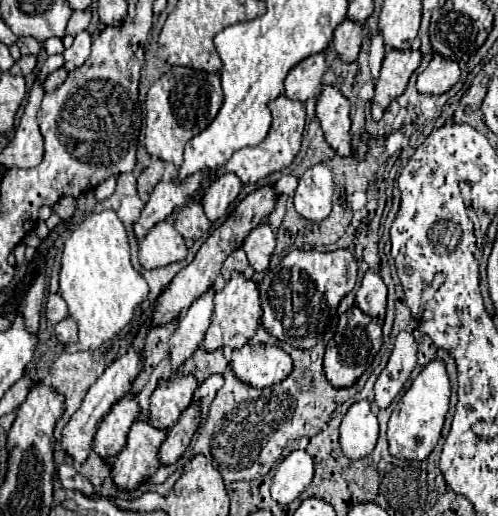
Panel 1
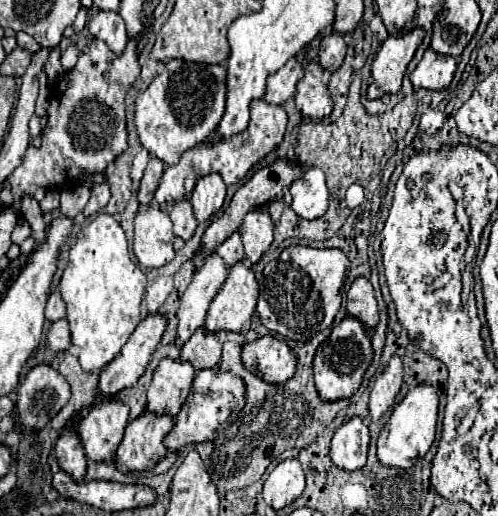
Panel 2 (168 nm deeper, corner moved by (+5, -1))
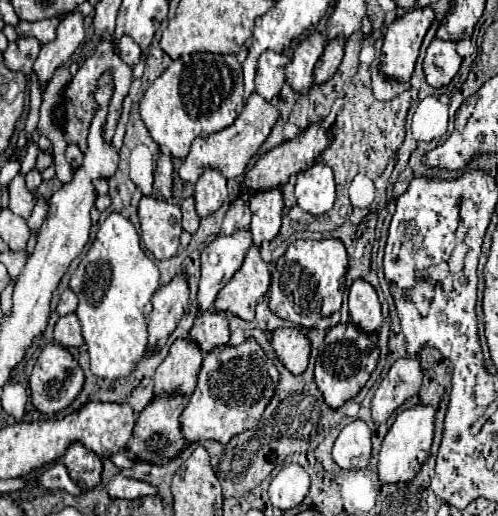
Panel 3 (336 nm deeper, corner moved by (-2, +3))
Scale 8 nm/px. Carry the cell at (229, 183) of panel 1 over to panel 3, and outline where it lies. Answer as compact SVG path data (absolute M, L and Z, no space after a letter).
M207 169L195 185L195 207L199 217L215 213L227 199L227 179L217 169Z

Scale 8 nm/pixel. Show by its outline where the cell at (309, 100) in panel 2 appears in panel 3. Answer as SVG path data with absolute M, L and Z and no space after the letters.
M319 33L309 35L305 41L301 41L295 51L291 65L285 67L287 73L287 83L293 87L295 93L309 93L309 89L315 85L313 81L313 67L317 59L321 57L325 49L325 39Z

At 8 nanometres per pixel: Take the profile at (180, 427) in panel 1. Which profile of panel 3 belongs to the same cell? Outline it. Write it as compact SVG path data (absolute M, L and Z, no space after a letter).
M247 339L237 347L223 345L213 349L205 355L197 387L179 417L183 437L187 441L215 439L219 443L229 443L237 433L243 433L257 425L275 393L277 381L279 371L273 359L269 359L253 339Z

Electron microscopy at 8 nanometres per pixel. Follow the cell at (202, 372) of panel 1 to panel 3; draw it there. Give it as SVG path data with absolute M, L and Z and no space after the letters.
M199 313L193 329L189 331L189 339L199 345L201 351L209 353L219 345L227 345L229 341L229 323L225 313Z

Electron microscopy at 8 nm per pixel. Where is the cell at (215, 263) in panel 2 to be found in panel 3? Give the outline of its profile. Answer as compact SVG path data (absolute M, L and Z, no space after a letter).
M237 231L229 237L217 237L211 245L203 249L199 293L197 293L197 305L201 313L209 311L217 293L237 273L251 243L253 241L249 231Z

